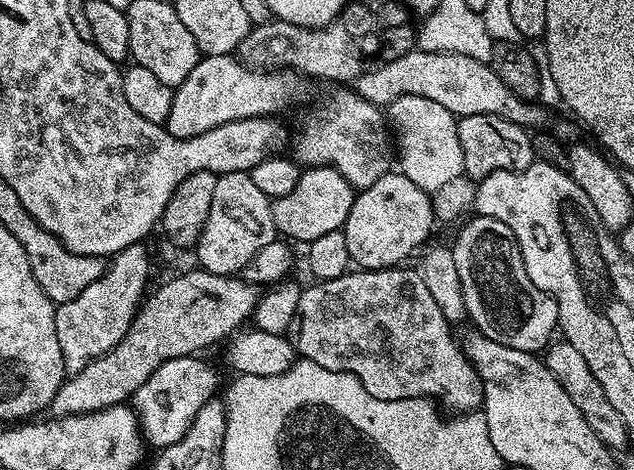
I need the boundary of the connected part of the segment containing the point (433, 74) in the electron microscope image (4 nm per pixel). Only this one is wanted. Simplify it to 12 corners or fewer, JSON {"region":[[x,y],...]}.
{"region":[[413,47],[374,64],[355,92],[378,107],[423,95],[458,119],[495,115],[537,125],[516,97],[468,51]]}

